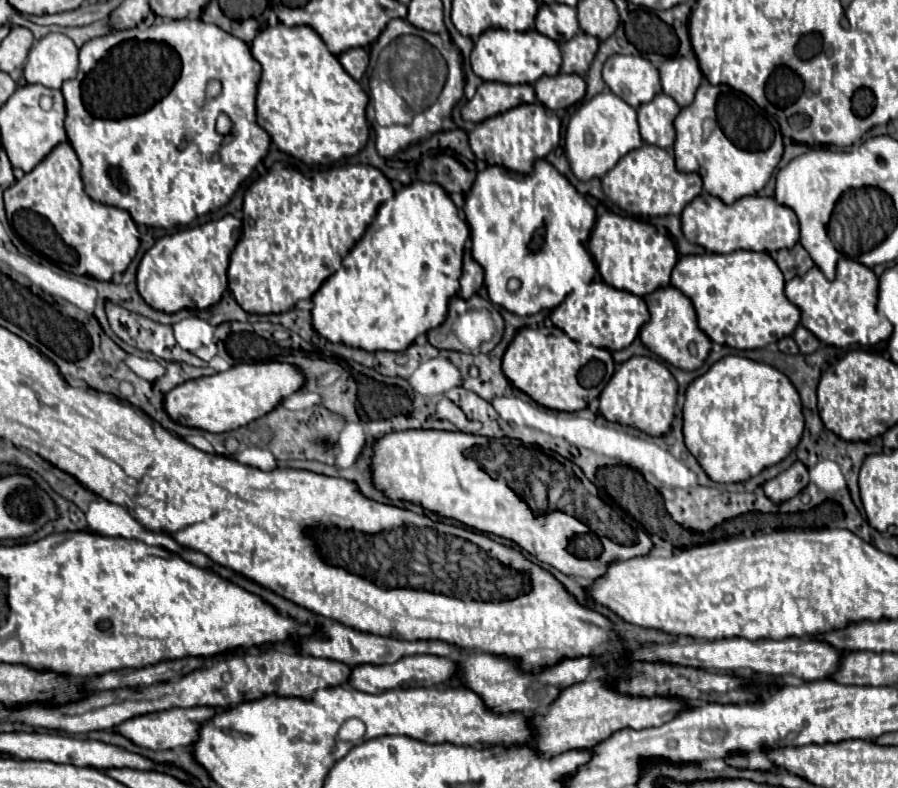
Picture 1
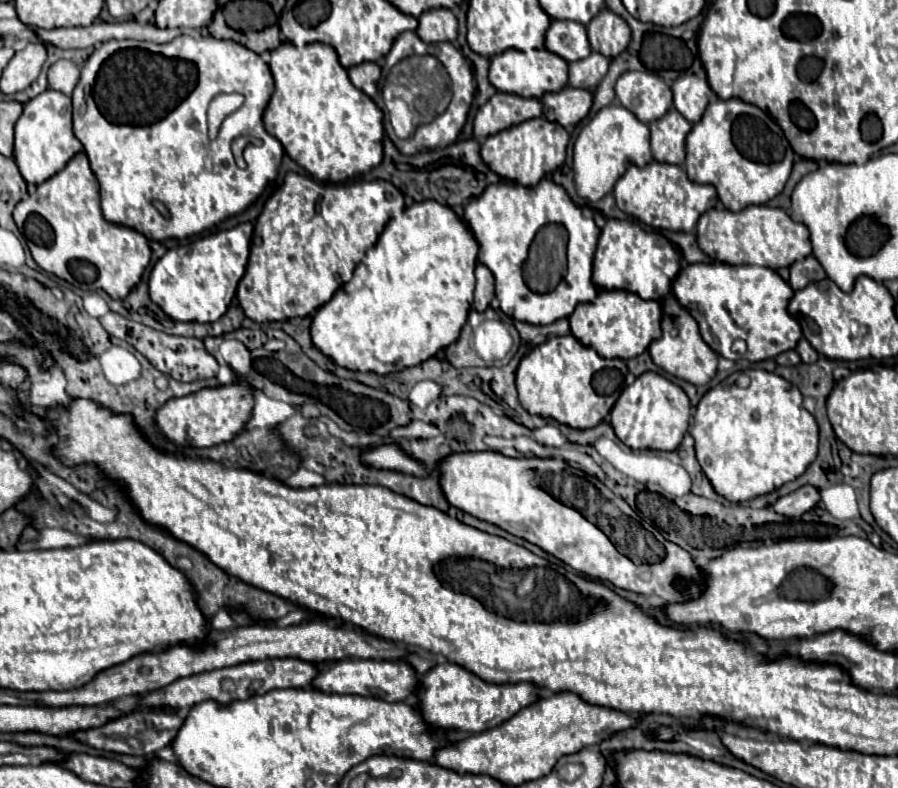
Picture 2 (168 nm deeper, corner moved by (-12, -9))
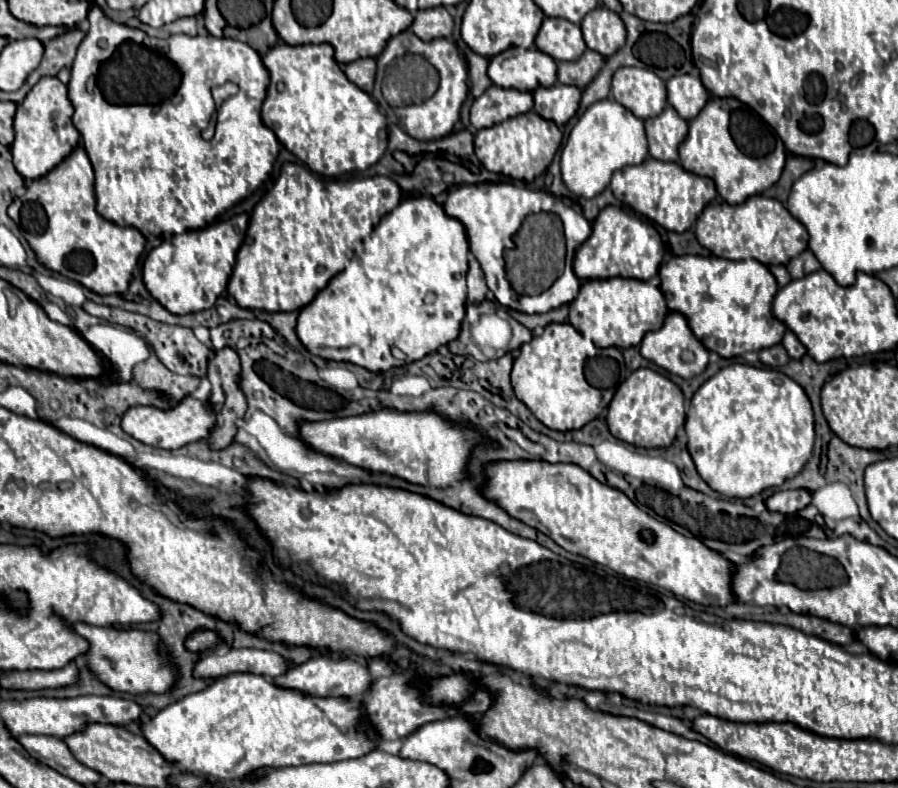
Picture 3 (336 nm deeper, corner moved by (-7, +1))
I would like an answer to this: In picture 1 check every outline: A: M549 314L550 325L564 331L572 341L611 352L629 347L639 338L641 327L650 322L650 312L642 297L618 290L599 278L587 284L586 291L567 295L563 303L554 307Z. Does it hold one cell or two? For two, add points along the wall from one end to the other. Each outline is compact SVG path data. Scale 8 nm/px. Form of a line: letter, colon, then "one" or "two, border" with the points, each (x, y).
A: one

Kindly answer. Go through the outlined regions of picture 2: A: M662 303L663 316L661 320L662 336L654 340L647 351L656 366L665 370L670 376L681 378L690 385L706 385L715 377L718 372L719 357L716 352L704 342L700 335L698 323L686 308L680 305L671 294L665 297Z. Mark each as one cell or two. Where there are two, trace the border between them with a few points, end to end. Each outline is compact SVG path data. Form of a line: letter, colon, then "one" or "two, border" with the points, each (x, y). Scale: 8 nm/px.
A: one

